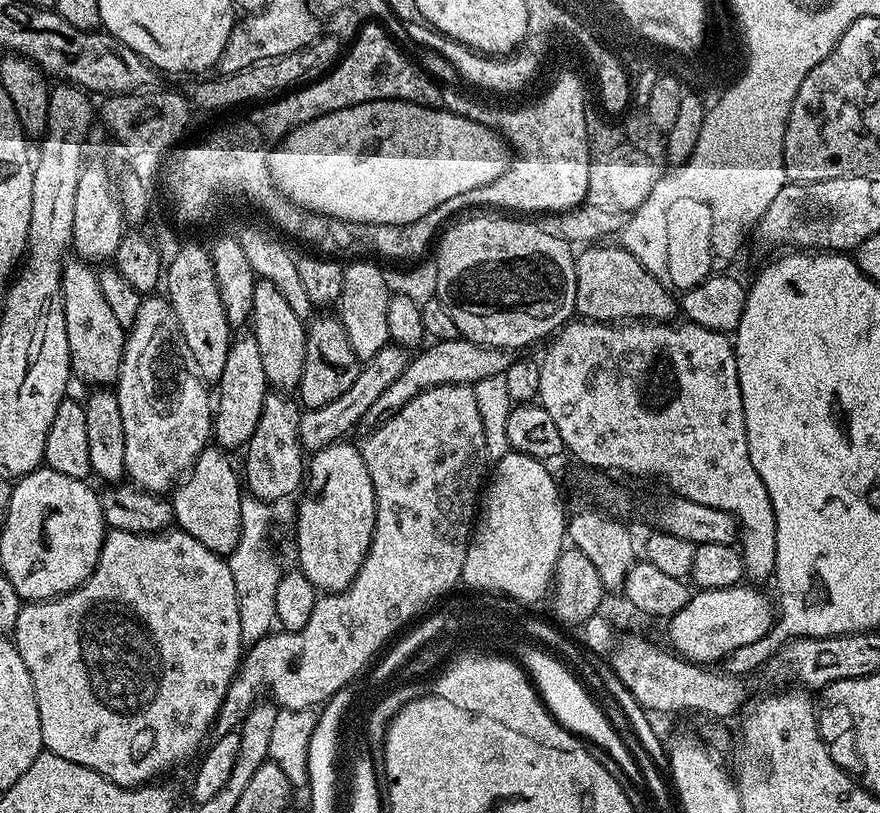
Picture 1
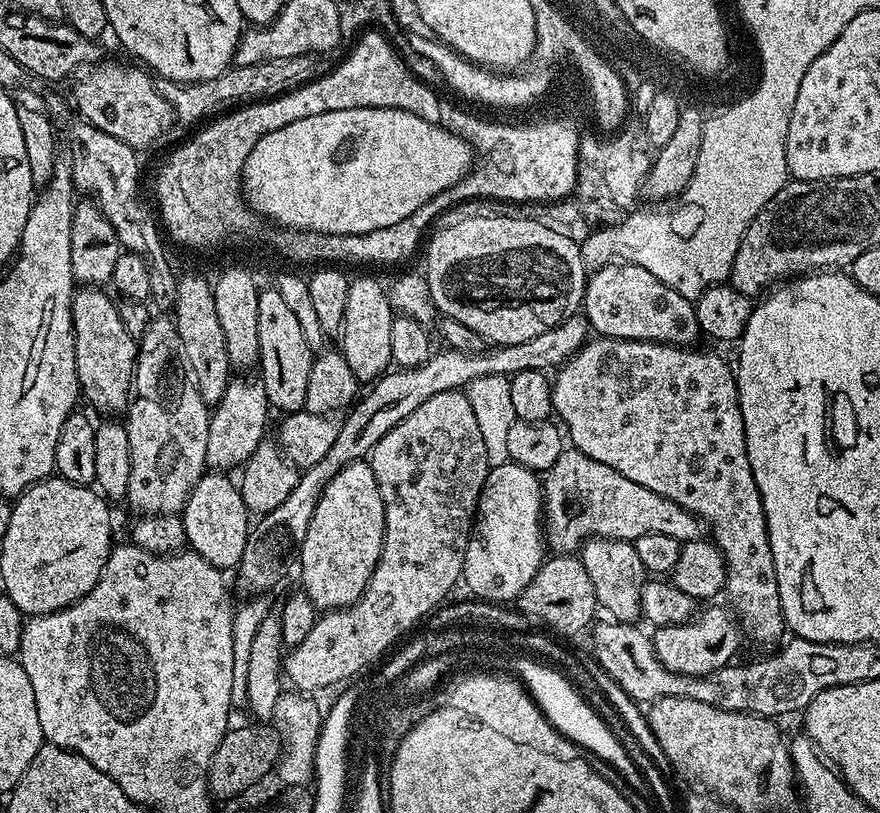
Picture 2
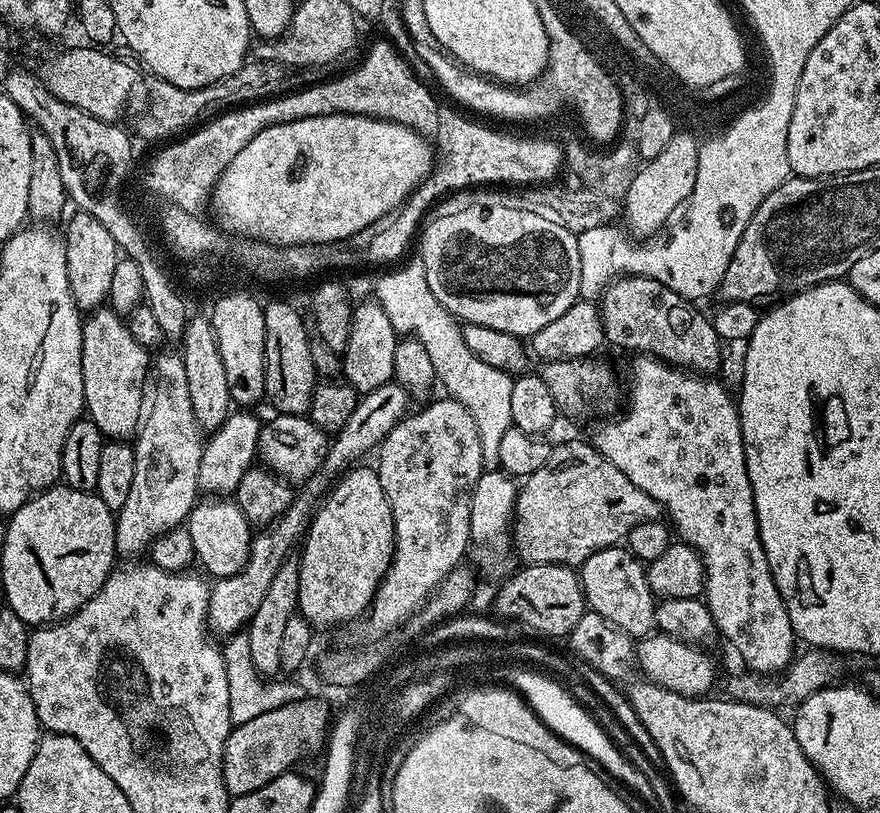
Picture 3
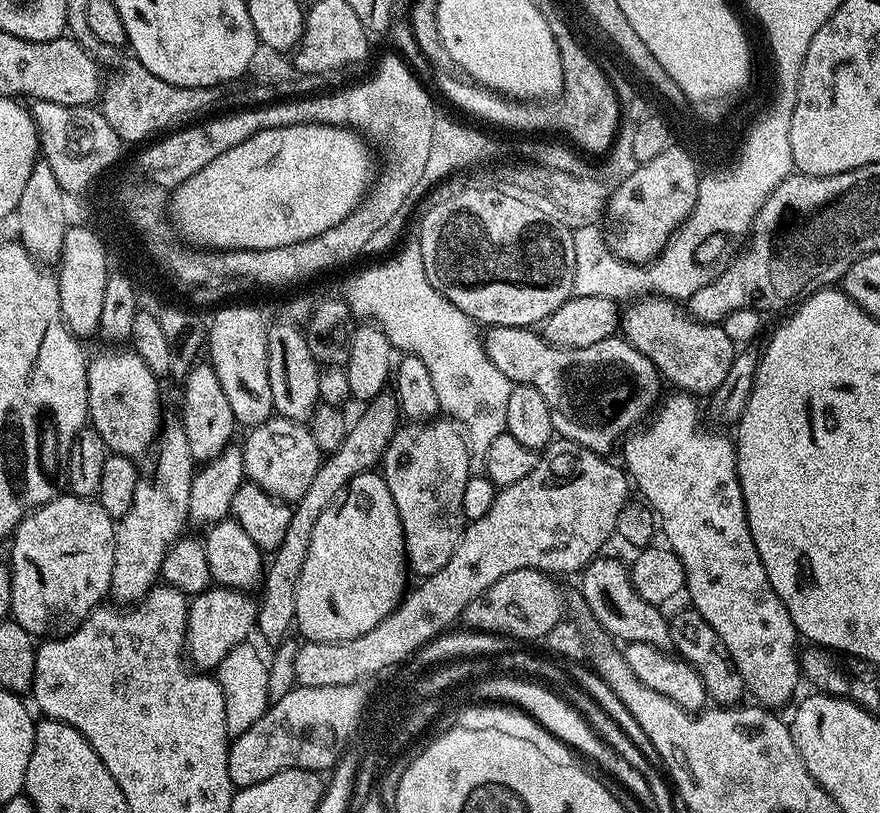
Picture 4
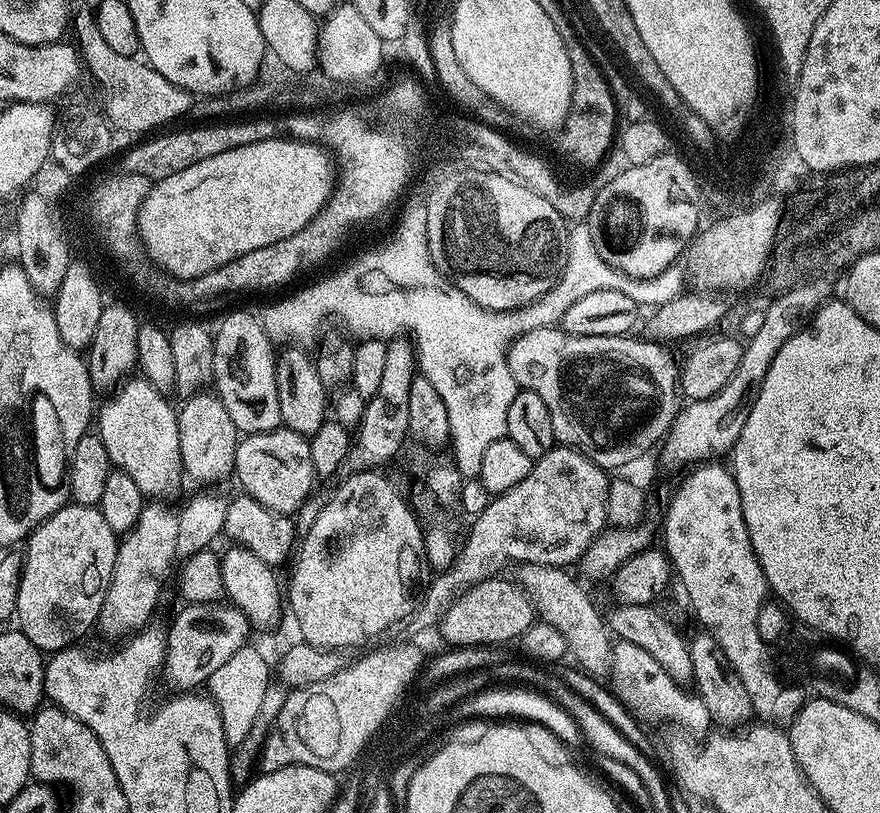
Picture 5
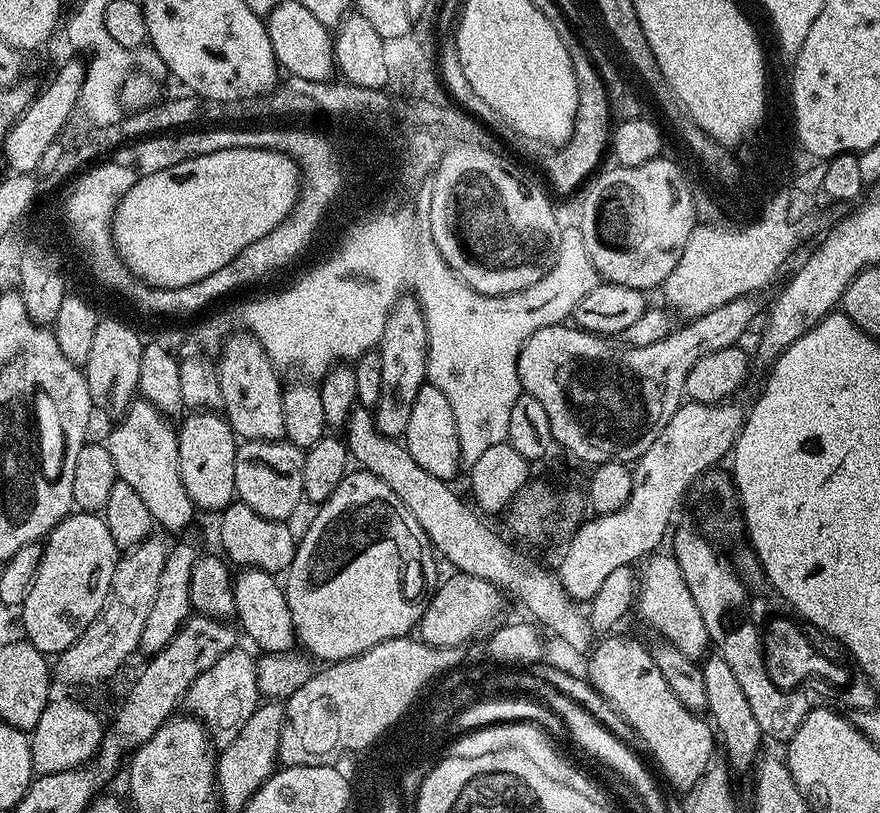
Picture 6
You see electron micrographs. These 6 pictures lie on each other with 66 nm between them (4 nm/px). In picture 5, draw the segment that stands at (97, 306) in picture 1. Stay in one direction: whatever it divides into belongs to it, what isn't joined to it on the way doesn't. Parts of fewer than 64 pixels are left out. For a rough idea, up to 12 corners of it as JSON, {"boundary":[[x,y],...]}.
{"boundary":[[125,379],[94,428],[113,469],[164,502],[182,481],[177,409]]}

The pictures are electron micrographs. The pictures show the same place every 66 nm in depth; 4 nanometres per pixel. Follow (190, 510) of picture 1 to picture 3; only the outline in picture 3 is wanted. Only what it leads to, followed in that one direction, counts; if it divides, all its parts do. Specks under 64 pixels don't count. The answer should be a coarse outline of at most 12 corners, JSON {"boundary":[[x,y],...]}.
{"boundary":[[201,499],[186,527],[209,577],[244,569],[254,528],[235,499]]}

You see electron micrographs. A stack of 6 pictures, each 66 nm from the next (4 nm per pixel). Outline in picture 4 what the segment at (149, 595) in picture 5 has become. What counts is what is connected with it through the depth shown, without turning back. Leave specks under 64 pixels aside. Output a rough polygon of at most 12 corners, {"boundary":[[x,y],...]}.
{"boundary":[[165,419],[152,473],[115,521],[110,596],[143,600],[189,527],[194,461]]}

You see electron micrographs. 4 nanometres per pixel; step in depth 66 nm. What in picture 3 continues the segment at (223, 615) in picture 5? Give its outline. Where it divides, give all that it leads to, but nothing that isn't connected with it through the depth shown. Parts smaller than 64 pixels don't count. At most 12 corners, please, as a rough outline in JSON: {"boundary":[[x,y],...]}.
{"boundary":[[395,382],[357,399],[324,467],[253,535],[244,569],[208,593],[217,637],[247,629],[330,482],[409,411]]}

